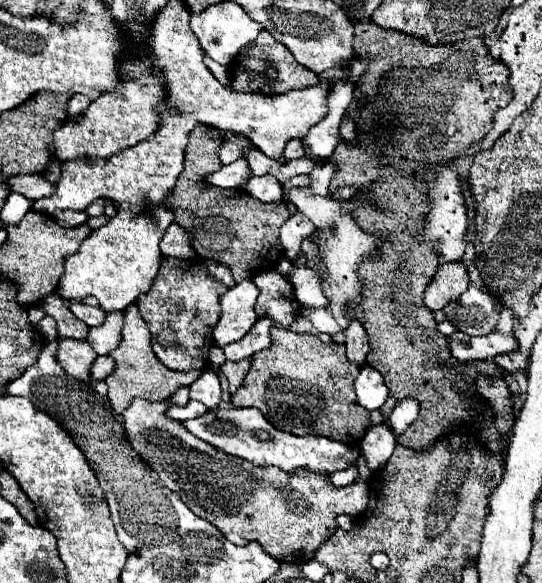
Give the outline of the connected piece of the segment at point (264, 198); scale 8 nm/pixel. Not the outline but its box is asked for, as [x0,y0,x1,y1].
[245,176,283,202]

